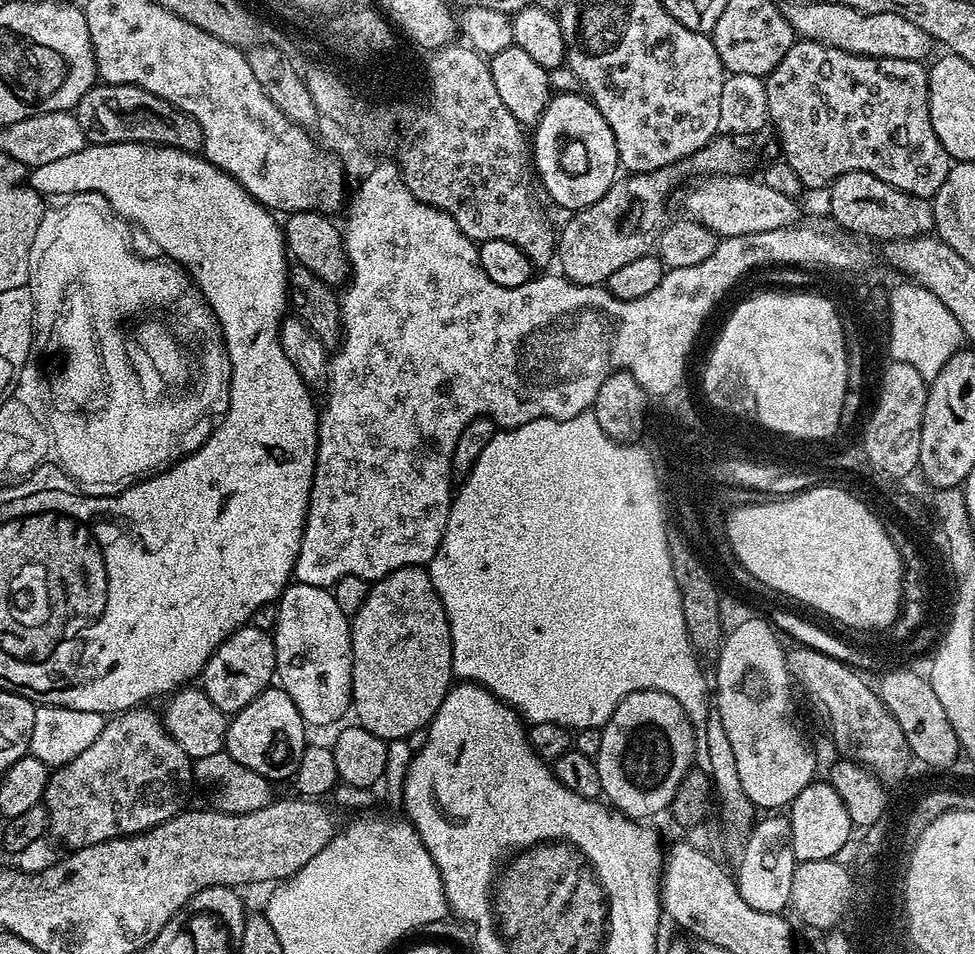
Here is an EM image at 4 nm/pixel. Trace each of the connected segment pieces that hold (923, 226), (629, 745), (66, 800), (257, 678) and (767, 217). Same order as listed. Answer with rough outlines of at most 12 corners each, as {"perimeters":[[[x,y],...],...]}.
{"perimeters":[[[869,172],[827,193],[848,232],[879,242],[935,229],[931,199]],[[678,701],[618,702],[594,759],[607,803],[667,813],[698,733]],[[148,706],[105,721],[43,805],[69,849],[186,807],[193,761]],[[245,626],[216,648],[204,693],[225,714],[276,675],[276,642]],[[748,174],[706,176],[683,215],[717,237],[801,223],[793,197]]]}

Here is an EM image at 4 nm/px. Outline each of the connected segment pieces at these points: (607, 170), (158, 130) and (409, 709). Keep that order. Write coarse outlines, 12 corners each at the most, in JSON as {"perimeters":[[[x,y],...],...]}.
{"perimeters":[[[553,95],[534,168],[568,210],[618,178],[614,130],[587,95]],[[97,83],[74,114],[88,144],[197,154],[202,126],[133,84]],[[423,567],[351,617],[359,727],[427,729],[454,683],[448,615]]]}

